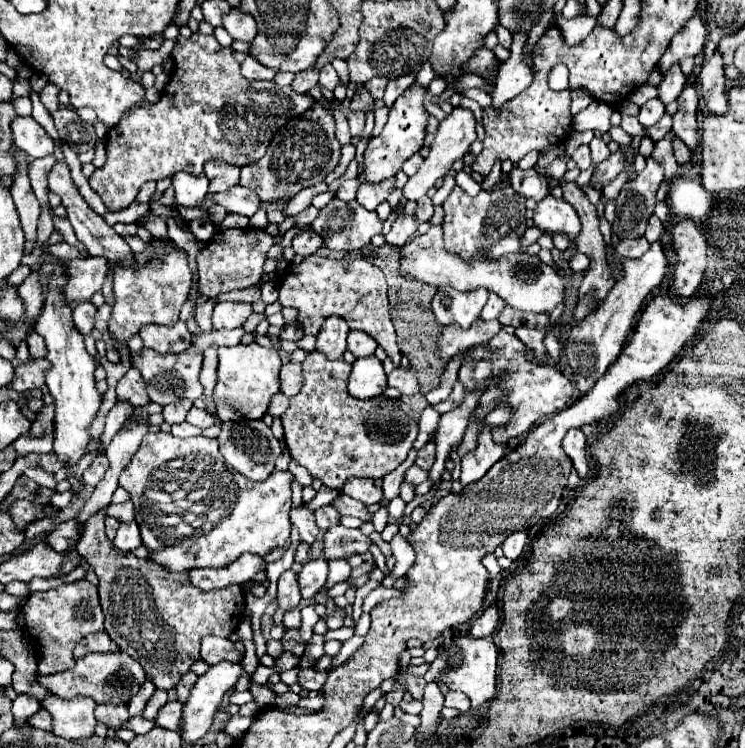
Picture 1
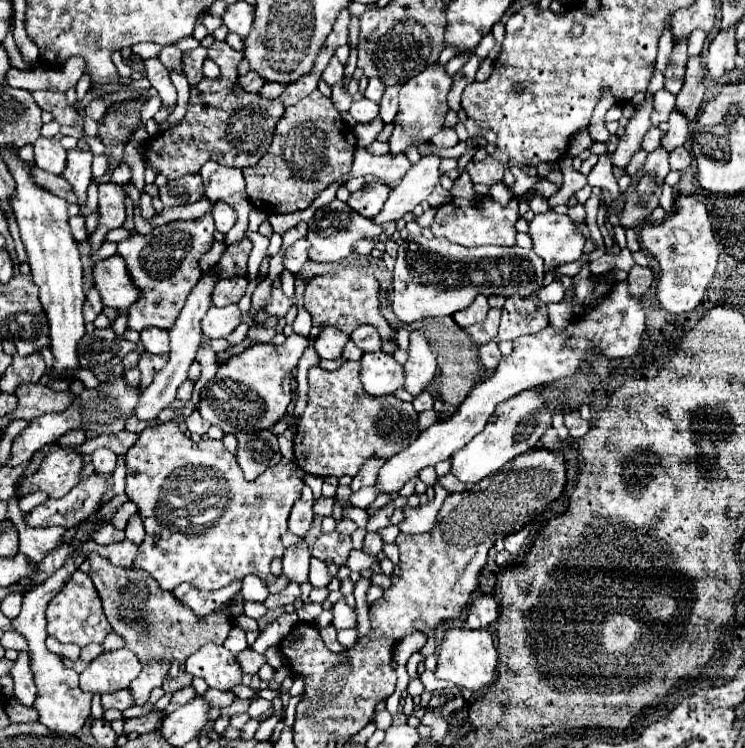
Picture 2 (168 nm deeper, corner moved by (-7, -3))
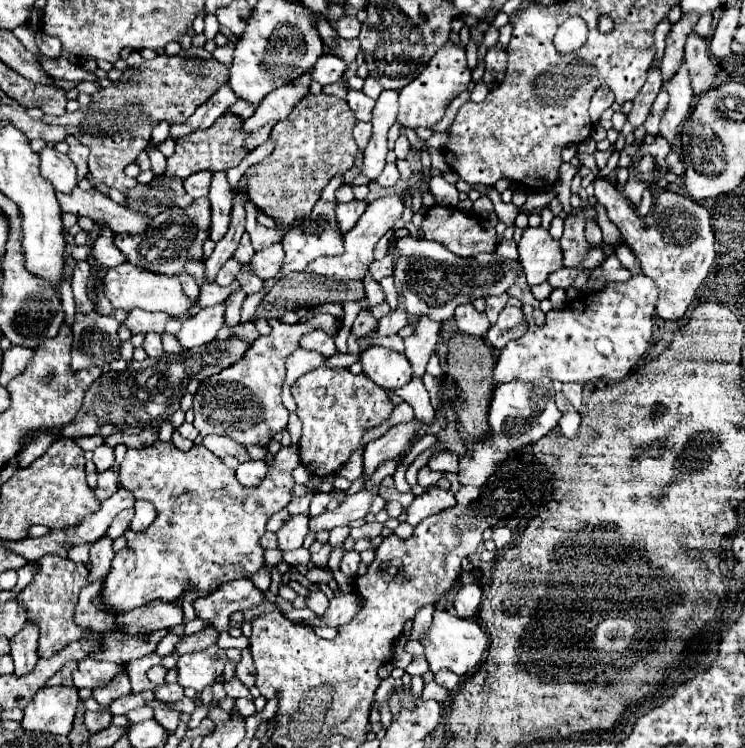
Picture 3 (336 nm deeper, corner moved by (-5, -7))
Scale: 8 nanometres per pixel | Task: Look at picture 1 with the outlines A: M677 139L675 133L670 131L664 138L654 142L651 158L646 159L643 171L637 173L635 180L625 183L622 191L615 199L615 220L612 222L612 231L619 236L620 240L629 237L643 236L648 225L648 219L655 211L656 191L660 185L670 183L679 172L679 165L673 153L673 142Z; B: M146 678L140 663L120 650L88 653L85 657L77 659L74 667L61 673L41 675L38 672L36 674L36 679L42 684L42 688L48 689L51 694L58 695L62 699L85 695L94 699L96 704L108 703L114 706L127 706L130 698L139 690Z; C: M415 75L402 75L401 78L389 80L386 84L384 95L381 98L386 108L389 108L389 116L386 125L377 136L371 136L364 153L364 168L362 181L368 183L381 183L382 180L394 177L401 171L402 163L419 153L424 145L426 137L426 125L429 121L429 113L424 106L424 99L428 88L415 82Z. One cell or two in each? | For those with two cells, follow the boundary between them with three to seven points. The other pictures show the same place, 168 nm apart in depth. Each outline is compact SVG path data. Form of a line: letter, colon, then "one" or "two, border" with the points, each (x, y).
A: two, border (652, 156), (661, 165), (663, 181)
B: one
C: two, border (414, 82), (393, 101), (391, 108)

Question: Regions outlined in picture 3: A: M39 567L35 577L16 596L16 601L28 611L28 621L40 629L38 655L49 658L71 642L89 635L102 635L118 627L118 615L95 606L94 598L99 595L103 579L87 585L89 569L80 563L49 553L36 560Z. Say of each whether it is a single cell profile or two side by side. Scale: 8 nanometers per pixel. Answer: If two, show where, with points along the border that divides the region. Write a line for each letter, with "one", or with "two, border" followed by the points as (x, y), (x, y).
A: two, border (86, 585), (77, 596), (73, 621), (76, 625), (91, 628), (97, 633)

